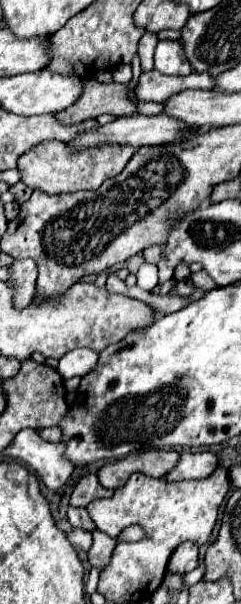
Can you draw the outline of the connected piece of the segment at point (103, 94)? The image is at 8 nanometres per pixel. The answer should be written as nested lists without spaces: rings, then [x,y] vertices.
[[[87,79],[83,95],[67,109],[57,115],[61,123],[75,125],[85,119],[99,117],[103,113],[115,115],[115,117],[131,117],[137,115],[137,101],[131,101],[129,91],[135,91],[135,87],[129,87],[129,83],[99,83],[97,79]]]

